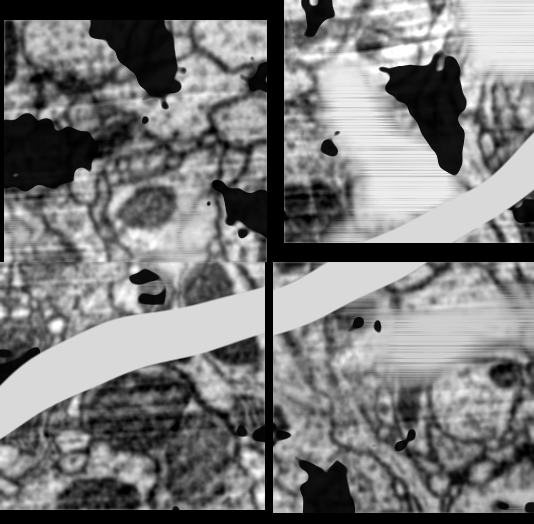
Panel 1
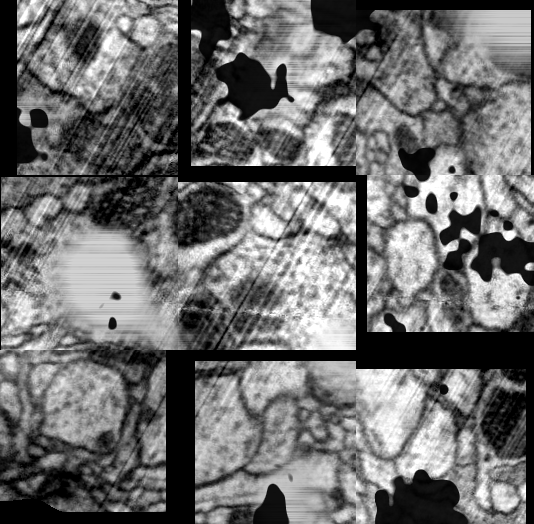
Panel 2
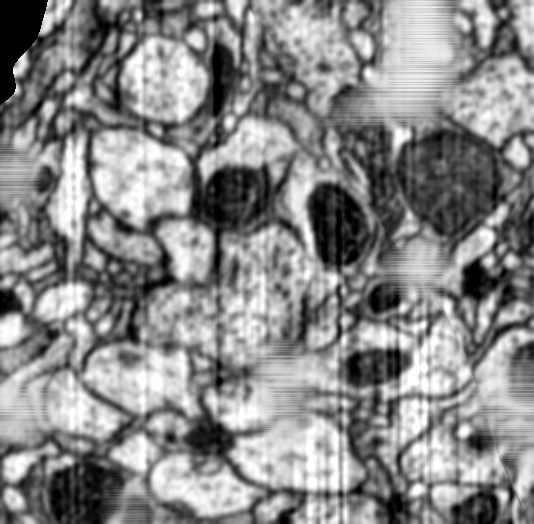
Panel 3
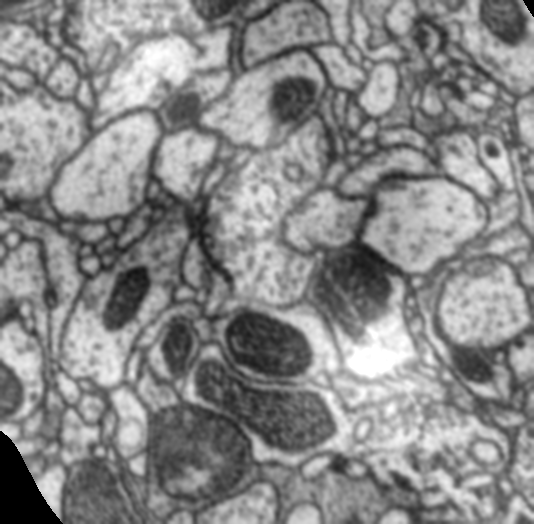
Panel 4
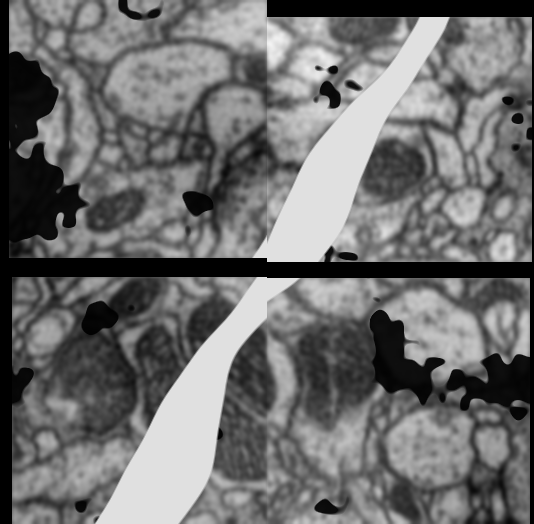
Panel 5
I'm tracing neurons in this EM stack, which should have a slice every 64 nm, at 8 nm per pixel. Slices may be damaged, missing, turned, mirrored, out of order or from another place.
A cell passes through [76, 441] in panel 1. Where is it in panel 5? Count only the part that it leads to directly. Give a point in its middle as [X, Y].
[47, 441]

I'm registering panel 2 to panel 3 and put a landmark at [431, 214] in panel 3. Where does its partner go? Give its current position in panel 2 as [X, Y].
[209, 94]

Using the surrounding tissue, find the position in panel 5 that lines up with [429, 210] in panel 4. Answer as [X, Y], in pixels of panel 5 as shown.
[445, 334]

